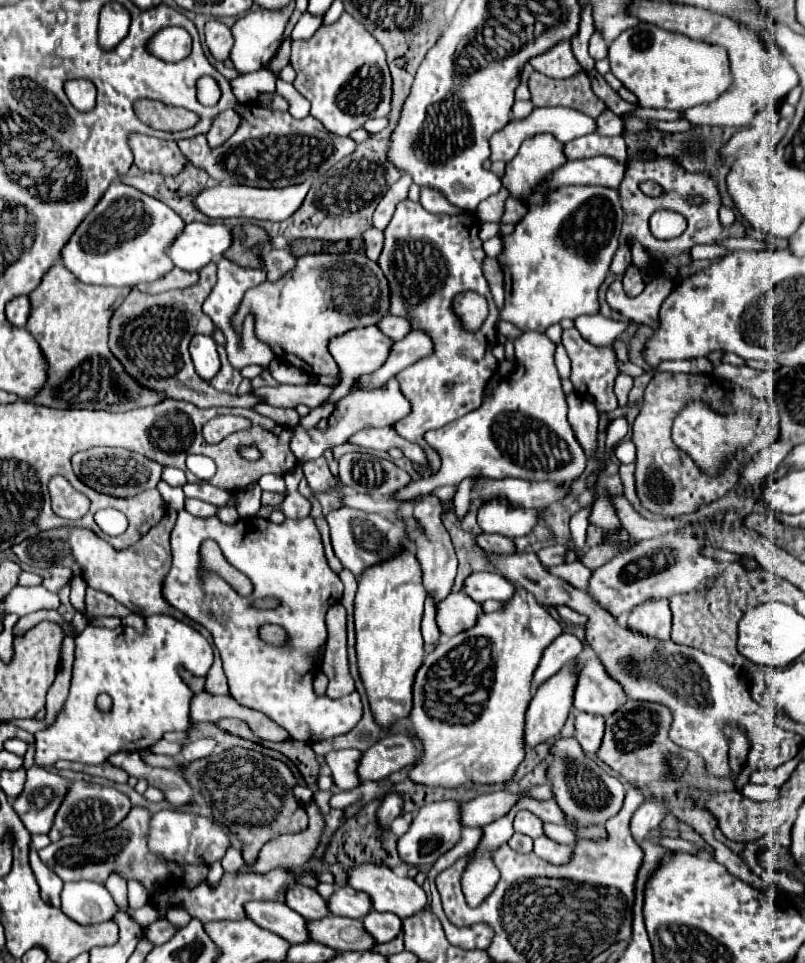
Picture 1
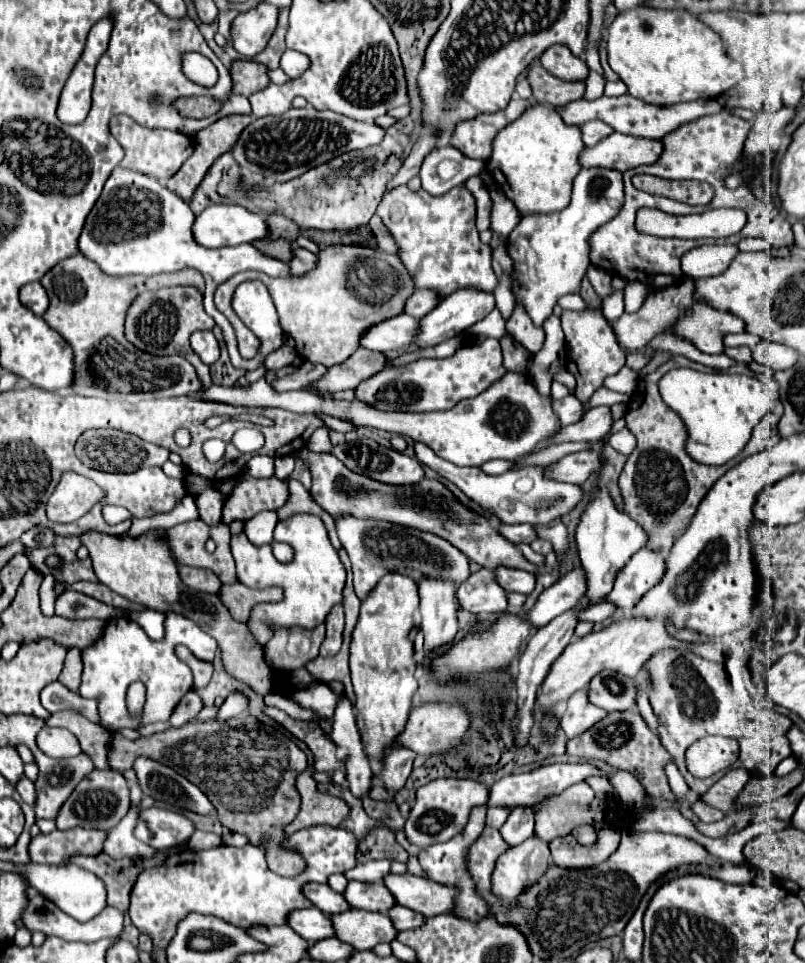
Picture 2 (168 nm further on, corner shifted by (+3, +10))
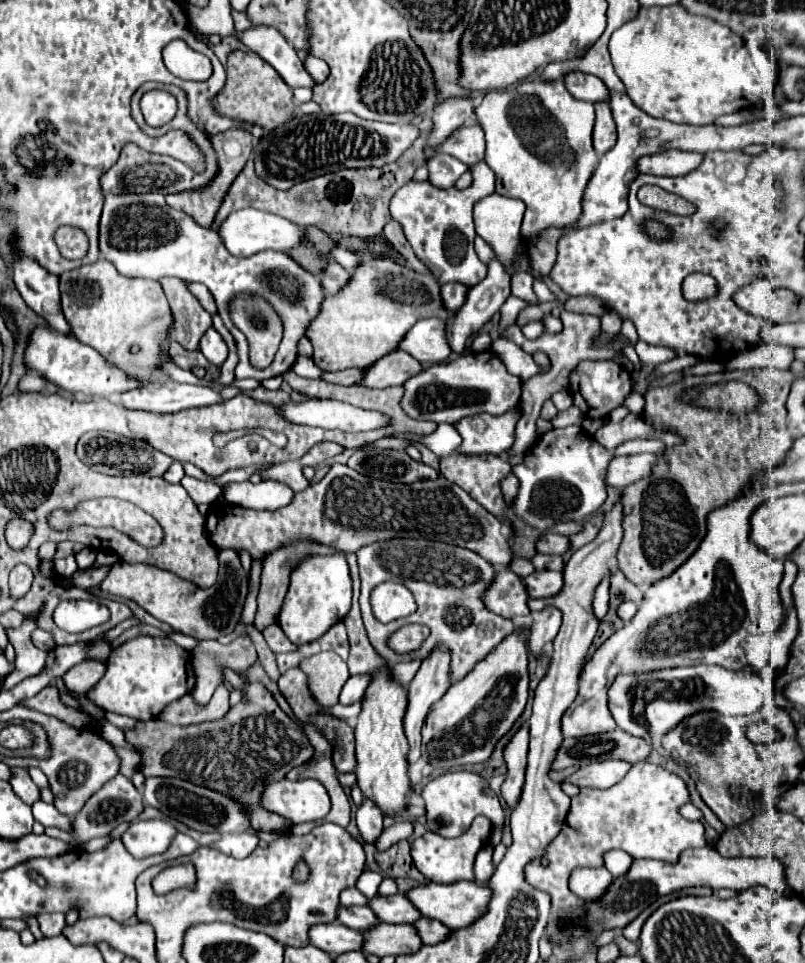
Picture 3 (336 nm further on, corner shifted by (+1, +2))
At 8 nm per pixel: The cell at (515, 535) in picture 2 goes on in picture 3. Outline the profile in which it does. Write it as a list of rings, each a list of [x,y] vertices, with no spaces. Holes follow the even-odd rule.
[[[545,533],[535,543],[535,549],[539,553],[557,553],[557,555],[561,555],[567,547],[569,547],[567,537],[565,535],[557,535],[557,533]]]

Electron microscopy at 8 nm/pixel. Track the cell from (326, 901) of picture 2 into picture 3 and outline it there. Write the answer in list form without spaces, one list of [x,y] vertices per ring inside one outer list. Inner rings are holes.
[[[363,905],[363,907],[339,907],[337,921],[349,929],[355,929],[355,931],[367,929],[367,927],[377,923],[375,915],[371,913],[371,909],[367,905]]]

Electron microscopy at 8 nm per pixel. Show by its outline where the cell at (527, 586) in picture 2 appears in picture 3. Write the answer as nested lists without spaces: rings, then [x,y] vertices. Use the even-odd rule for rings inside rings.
[[[535,571],[523,579],[529,597],[553,597],[563,585],[559,571]]]

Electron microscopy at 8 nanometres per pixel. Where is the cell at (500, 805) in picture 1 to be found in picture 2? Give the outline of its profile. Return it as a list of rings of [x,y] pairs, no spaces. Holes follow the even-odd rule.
[[[555,763],[555,765],[547,765],[547,767],[539,767],[531,773],[519,773],[519,775],[507,775],[503,779],[499,779],[493,787],[491,787],[491,795],[489,795],[489,803],[491,807],[507,807],[507,805],[539,805],[541,801],[555,797],[559,793],[563,793],[567,787],[585,781],[591,775],[599,775],[599,777],[607,777],[607,773],[591,763]]]

